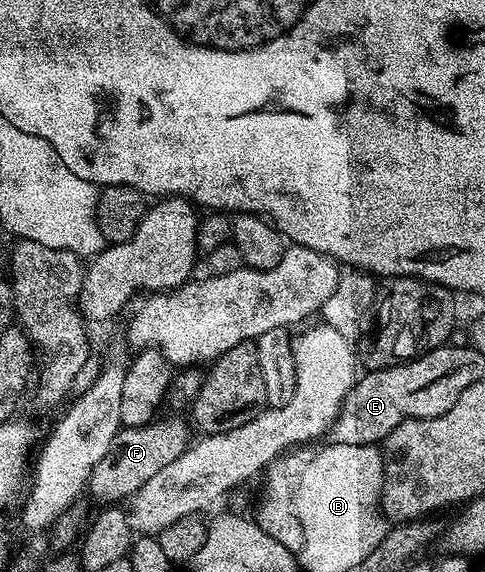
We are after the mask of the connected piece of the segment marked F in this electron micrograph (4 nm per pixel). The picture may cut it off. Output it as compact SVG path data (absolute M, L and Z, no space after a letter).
M168 416L165 420L155 419L143 428L121 427L120 432L114 434L114 442L110 442L110 450L106 450L102 462L94 466L86 485L87 491L92 491L93 498L101 500L99 503L104 506L112 506L135 496L139 488L150 482L154 474L158 474L158 470L170 466L174 458L178 458L187 450L190 443L189 421L185 420L180 416Z

